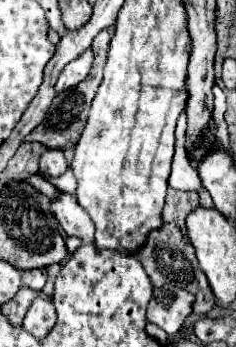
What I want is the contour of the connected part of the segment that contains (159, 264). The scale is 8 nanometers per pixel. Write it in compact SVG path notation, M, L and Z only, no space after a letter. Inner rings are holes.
M168 190L166 196L166 206L162 212L162 226L152 230L146 238L146 242L130 256L136 256L148 278L152 280L152 286L182 286L184 290L190 290L190 294L196 296L194 300L194 312L198 314L208 314L214 308L214 294L206 282L206 276L202 274L198 266L198 258L194 254L194 246L190 246L190 240L186 238L186 216L194 212L200 206L200 194L198 192L180 192L180 190Z

